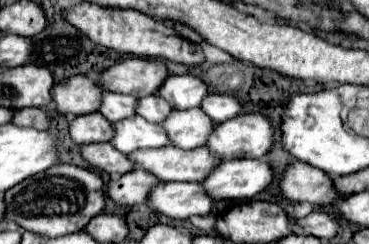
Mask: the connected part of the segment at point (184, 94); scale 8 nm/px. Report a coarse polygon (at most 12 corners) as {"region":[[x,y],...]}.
{"region":[[190,73],[158,89],[174,109],[198,107],[208,85]]}

